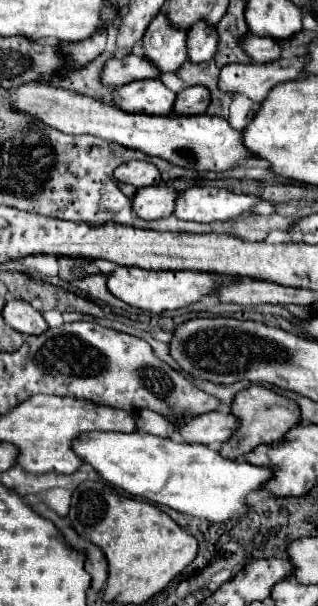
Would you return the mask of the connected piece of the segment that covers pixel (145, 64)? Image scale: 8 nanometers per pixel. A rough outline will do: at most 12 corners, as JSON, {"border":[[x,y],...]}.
{"border":[[144,56],[110,58],[102,80],[124,86],[134,80],[160,78]]}

